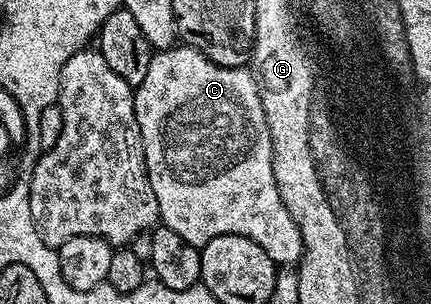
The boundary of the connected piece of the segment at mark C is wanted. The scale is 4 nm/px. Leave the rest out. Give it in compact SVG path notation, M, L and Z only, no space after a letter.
M183 43L177 44L171 49L153 52L150 59L150 71L146 71L146 79L142 79L142 83L135 86L134 89L134 111L142 135L144 166L148 172L150 187L154 187L154 199L158 199L158 211L163 228L178 231L178 235L182 235L182 239L186 239L186 243L197 247L203 247L206 243L210 243L210 239L214 239L218 235L242 235L246 239L258 243L258 247L262 247L262 251L266 251L266 255L270 255L270 259L278 267L292 267L299 262L300 257L304 254L302 235L294 223L290 211L286 211L286 207L278 195L278 187L274 183L270 127L266 123L266 111L262 111L262 99L260 98L260 89L256 86L256 78L247 68L222 67L218 63L206 59L206 55L202 55L197 49L192 49Z

